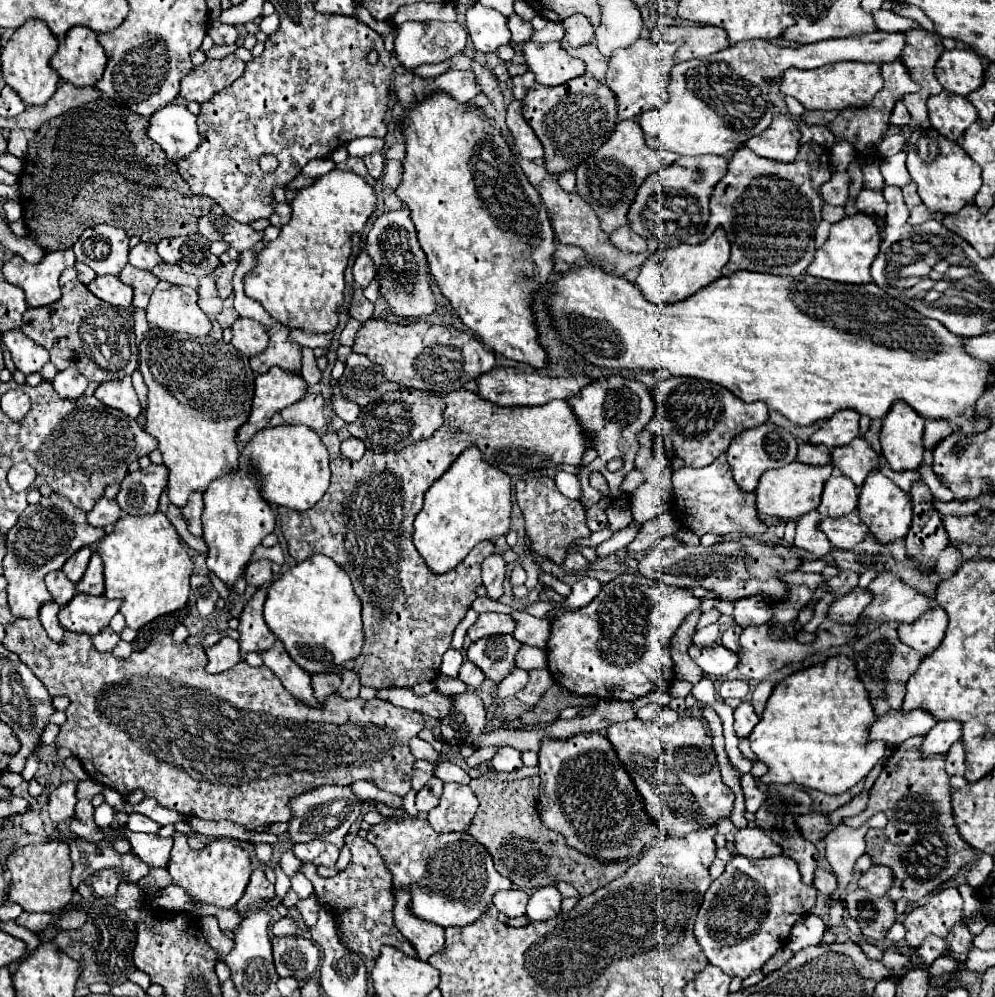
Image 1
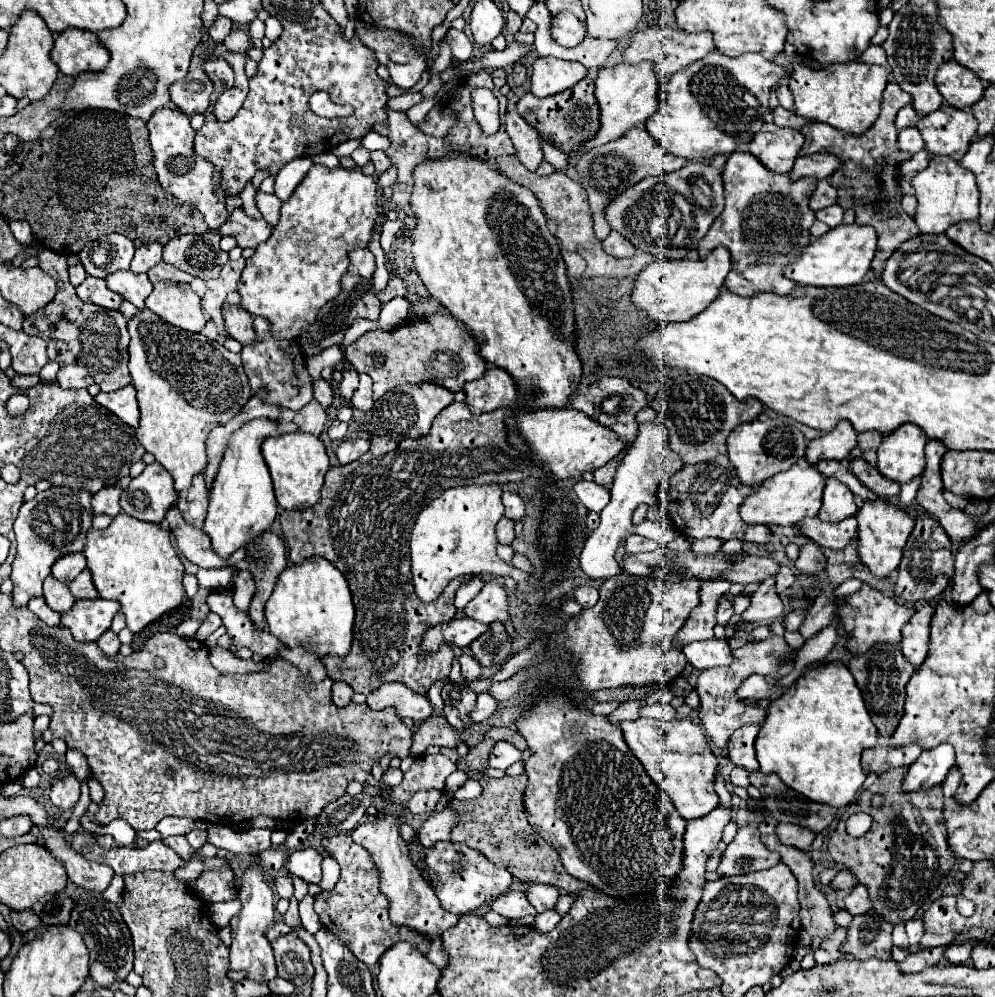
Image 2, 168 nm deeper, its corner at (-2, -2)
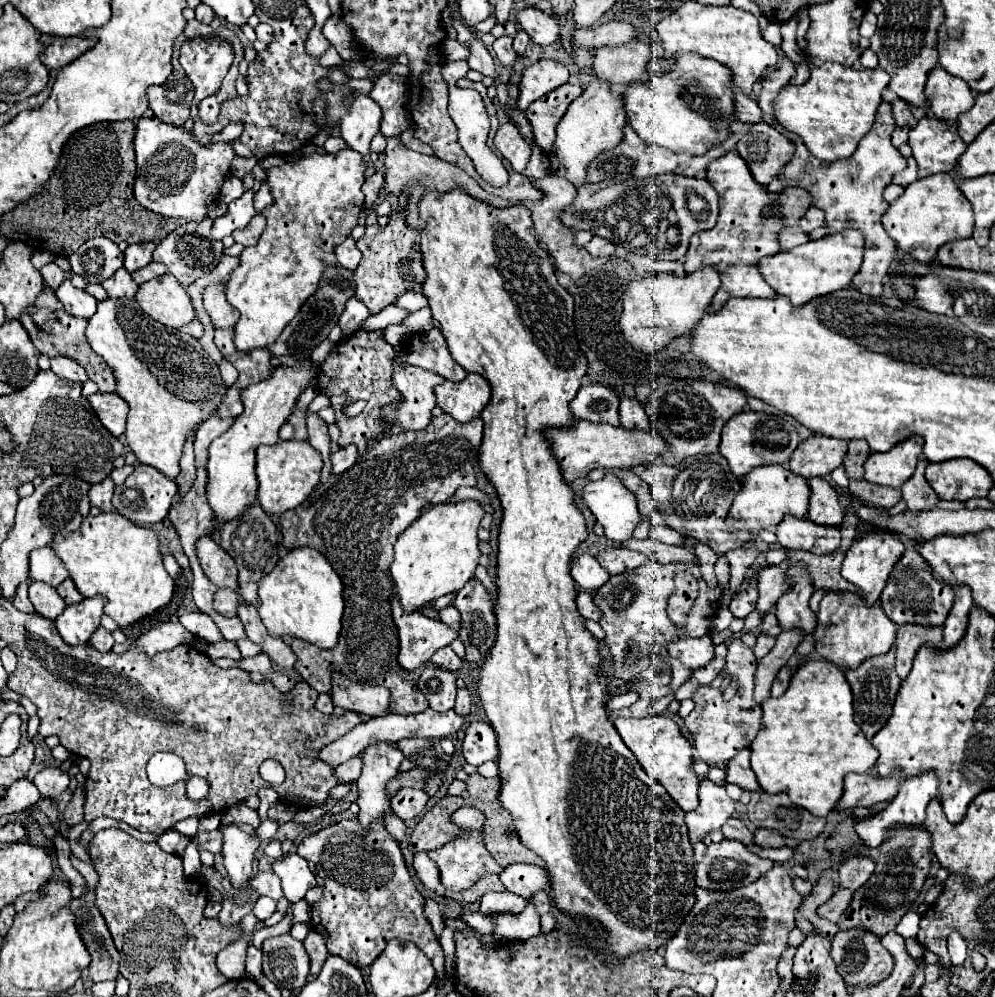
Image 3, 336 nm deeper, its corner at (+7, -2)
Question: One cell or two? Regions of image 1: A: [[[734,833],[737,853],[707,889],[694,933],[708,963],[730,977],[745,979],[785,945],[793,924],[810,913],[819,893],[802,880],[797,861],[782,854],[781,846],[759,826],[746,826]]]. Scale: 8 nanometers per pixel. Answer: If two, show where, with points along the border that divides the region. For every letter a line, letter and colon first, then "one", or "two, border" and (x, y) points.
A: two, border (736, 854), (740, 853), (751, 859), (781, 854)

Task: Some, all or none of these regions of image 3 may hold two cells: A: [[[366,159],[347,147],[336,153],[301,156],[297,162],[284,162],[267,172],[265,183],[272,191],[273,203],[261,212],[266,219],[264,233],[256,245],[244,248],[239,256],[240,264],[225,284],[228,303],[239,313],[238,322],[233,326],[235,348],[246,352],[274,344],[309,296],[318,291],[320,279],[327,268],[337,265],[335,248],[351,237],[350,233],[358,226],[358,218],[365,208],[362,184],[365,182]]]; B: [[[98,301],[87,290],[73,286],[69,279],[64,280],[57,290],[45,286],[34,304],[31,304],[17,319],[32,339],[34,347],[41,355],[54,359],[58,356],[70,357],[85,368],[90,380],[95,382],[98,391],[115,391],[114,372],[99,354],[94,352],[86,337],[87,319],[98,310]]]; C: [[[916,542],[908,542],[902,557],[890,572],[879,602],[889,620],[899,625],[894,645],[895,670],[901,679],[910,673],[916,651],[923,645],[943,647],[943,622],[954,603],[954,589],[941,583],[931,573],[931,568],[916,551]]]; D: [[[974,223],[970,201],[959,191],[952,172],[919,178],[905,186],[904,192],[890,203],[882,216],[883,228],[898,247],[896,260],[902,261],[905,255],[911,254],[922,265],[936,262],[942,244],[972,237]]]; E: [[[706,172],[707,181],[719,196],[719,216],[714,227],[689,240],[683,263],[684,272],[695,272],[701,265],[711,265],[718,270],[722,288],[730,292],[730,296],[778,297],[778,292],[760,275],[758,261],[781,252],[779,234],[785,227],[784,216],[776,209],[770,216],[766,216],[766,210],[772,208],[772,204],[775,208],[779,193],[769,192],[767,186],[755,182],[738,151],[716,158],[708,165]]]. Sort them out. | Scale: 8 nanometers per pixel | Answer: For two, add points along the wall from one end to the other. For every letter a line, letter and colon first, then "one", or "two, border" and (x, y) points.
A: one
B: two, border (55, 290), (55, 295), (67, 311), (72, 315), (81, 316), (86, 319)
C: two, border (899, 625), (913, 623), (922, 626), (941, 626)
D: one
E: one

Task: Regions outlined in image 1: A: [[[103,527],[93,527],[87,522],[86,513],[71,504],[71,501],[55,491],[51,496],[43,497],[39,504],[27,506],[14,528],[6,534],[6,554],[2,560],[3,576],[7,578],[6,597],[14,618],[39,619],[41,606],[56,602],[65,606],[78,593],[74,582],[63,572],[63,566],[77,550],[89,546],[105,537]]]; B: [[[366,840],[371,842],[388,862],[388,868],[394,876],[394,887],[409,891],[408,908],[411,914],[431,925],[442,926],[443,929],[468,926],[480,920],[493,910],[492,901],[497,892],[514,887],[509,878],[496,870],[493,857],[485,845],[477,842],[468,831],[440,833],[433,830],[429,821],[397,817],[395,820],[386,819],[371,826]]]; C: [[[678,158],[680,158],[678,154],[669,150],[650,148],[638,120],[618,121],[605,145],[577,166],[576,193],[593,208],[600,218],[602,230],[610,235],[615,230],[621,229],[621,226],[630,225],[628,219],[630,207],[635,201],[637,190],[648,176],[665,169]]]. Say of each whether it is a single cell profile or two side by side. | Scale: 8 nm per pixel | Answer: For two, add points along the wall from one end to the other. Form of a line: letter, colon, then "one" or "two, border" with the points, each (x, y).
A: two, border (61, 569), (50, 571), (44, 578), (46, 589), (54, 601)
B: one
C: one

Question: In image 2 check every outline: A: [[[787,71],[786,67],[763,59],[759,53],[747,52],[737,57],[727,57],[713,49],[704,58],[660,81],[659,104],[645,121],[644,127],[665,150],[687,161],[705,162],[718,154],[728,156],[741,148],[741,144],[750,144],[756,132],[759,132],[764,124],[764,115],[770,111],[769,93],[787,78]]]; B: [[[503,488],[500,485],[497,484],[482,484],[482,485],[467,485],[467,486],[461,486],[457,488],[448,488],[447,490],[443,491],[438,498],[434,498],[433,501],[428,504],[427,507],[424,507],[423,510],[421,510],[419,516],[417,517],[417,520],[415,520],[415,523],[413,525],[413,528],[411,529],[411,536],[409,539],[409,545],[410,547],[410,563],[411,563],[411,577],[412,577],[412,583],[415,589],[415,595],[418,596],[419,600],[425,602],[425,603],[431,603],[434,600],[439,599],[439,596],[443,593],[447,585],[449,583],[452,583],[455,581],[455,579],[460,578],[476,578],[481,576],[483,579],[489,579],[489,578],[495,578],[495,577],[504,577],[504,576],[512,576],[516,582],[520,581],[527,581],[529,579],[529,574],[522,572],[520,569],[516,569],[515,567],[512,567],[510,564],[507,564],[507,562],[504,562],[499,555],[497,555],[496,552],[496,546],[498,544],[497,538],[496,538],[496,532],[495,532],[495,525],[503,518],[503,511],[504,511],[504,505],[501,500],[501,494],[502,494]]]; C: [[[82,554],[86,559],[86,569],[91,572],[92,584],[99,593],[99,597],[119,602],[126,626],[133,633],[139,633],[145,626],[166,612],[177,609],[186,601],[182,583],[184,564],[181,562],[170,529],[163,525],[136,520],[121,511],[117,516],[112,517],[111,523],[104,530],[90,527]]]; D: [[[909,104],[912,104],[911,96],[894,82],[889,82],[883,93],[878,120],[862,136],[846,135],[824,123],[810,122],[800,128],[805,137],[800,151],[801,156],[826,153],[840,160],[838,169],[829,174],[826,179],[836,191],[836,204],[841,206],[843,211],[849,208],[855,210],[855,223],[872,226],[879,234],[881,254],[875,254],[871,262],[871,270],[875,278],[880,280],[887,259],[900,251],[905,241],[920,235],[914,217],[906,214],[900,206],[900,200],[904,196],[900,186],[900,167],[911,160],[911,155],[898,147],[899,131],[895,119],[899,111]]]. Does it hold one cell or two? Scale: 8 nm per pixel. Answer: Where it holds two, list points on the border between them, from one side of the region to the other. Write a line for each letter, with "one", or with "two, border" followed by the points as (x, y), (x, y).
A: one
B: one
C: one
D: one

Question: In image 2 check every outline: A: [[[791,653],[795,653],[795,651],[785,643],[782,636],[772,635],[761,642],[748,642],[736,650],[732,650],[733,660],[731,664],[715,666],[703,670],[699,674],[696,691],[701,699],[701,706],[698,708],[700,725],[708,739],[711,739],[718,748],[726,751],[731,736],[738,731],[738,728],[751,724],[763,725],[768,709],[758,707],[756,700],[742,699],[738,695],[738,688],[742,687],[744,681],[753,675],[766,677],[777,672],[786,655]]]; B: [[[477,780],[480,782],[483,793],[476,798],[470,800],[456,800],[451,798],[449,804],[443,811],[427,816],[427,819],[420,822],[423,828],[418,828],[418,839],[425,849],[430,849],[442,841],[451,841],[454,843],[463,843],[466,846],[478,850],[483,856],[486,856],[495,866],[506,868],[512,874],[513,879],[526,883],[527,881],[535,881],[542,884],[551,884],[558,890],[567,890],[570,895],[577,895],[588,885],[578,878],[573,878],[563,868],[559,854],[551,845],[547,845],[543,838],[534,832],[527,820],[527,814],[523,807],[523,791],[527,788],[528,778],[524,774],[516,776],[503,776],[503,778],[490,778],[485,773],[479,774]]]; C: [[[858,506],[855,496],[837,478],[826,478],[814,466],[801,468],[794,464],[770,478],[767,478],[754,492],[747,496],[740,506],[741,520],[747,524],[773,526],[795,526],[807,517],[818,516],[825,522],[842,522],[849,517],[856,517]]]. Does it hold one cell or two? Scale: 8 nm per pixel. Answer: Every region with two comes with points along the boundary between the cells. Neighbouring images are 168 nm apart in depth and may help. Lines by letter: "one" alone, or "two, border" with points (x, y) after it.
A: one
B: two, border (449, 804), (455, 812), (455, 823), (450, 829), (449, 834), (450, 840)
C: two, border (826, 478), (822, 489), (821, 505), (817, 512), (818, 515)

